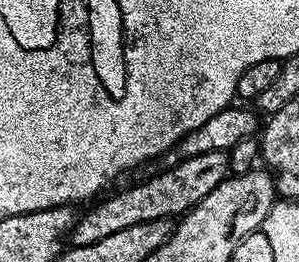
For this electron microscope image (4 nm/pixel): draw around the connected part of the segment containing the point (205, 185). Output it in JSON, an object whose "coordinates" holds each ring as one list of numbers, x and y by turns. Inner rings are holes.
{"coordinates":[[225,150,203,152,201,156,192,156,167,170,158,170,147,182,138,182,103,202,95,201,95,206,75,221,68,235,69,241,75,246,96,244,96,240,104,240,104,236,112,236,112,232,132,228,132,224,144,224,144,220,177,219,200,204,200,200,204,200,204,196,208,196,208,192,212,192,212,188,221,184,229,174,230,156]]}

